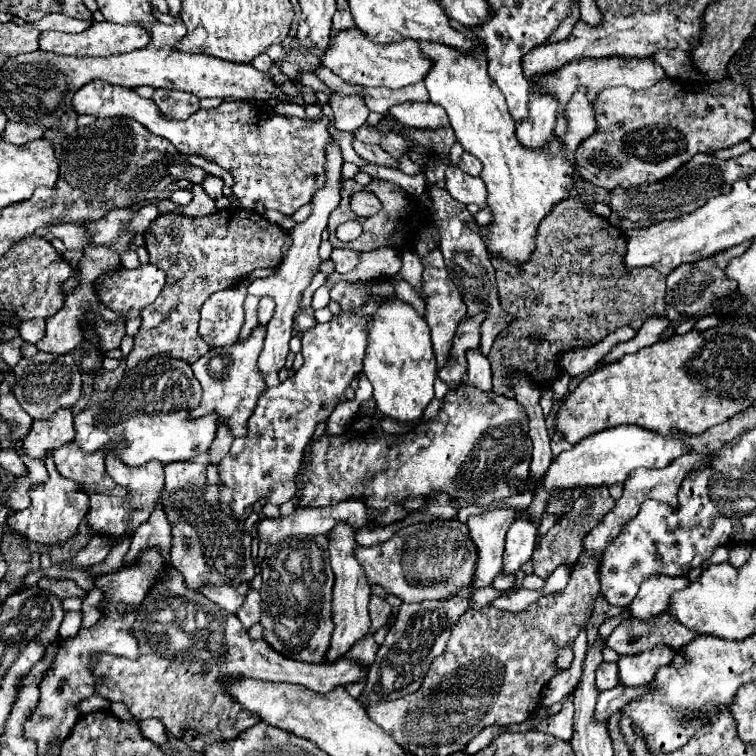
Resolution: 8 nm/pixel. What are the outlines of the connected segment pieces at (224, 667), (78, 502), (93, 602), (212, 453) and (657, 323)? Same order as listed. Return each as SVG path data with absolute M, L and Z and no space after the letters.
M173 565L169 567L169 579L161 579L161 583L157 583L153 591L149 591L145 603L141 603L137 623L133 625L133 635L137 635L139 641L139 659L93 655L93 673L101 675L101 687L97 687L95 693L107 701L121 701L135 719L159 719L171 735L181 739L189 749L197 753L203 753L209 743L235 739L239 733L261 721L255 715L249 715L249 711L243 711L241 705L237 705L237 701L225 691L225 687L221 687L221 679L253 677L263 681L295 683L311 691L329 693L333 691L333 687L345 687L349 683L363 681L367 671L365 665L359 665L357 661L345 657L331 665L309 665L285 659L281 653L273 651L263 639L251 639L247 629L241 627L241 621L235 613L221 611L221 607L209 603L205 595L189 591L189 587L185 587L185 579L181 579L181 573Z
M51 453L45 457L45 467L49 471L49 481L33 487L29 491L31 507L13 513L7 519L7 525L13 531L21 533L23 537L27 537L31 541L51 545L51 543L65 541L65 539L69 539L69 537L73 537L77 533L77 527L79 527L79 523L83 521L83 517L87 515L87 509L89 509L89 495L85 491L81 491L81 487L77 487L77 483L73 483L69 479L63 479L57 473Z
M94 587L87 594L87 597L85 597L85 599L82 600L82 628L89 628L95 625L96 622L100 619L101 613L97 609L97 605L99 604L99 601L102 600L102 598L102 592L97 587Z
M219 423L219 429L217 429L217 437L209 449L209 457L211 457L212 464L219 464L219 461L229 453L229 447L231 447L231 441L233 437L229 435L229 429L225 425Z
M649 317L649 319L639 327L635 339L615 345L615 347L601 359L601 363L599 363L597 367L613 363L613 361L621 359L625 353L637 353L639 349L657 343L657 341L661 339L661 333L667 329L667 325L669 325L669 319L667 319L667 317Z

